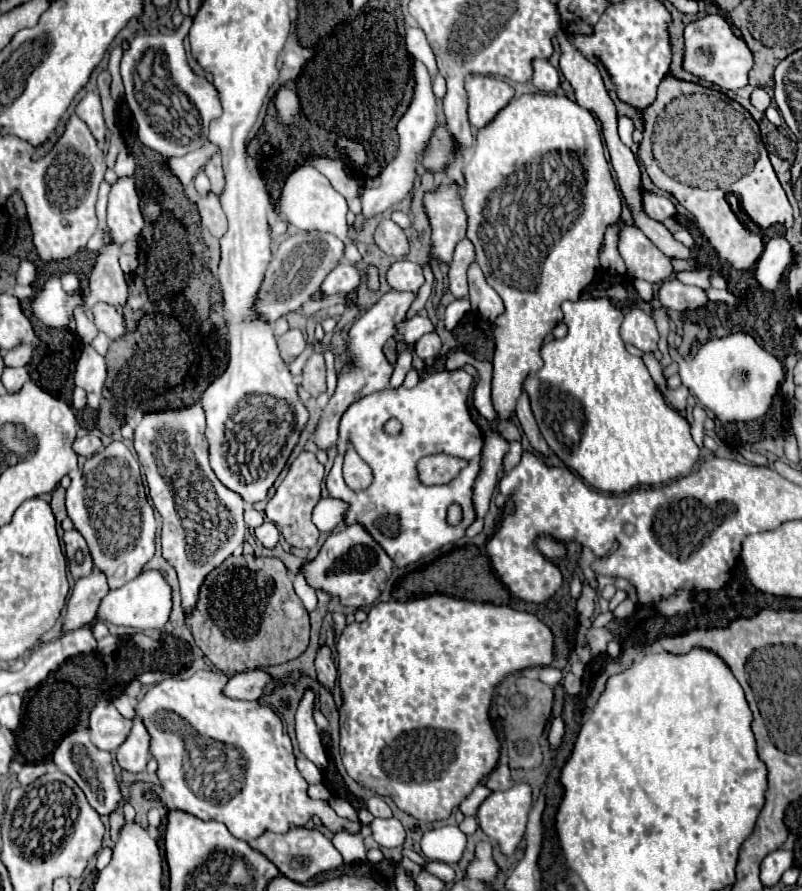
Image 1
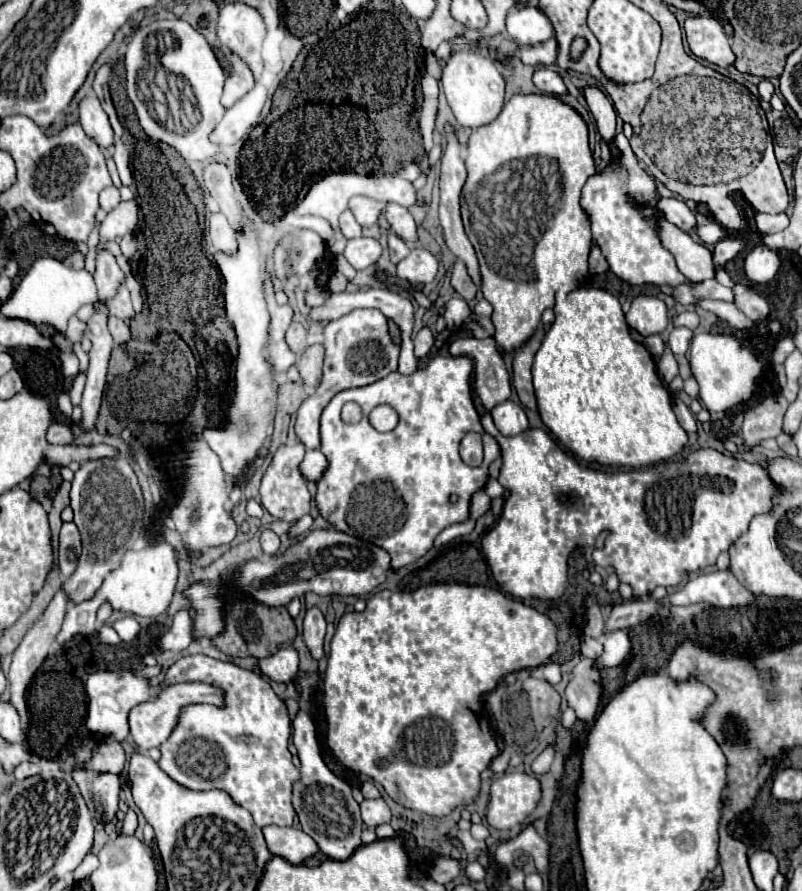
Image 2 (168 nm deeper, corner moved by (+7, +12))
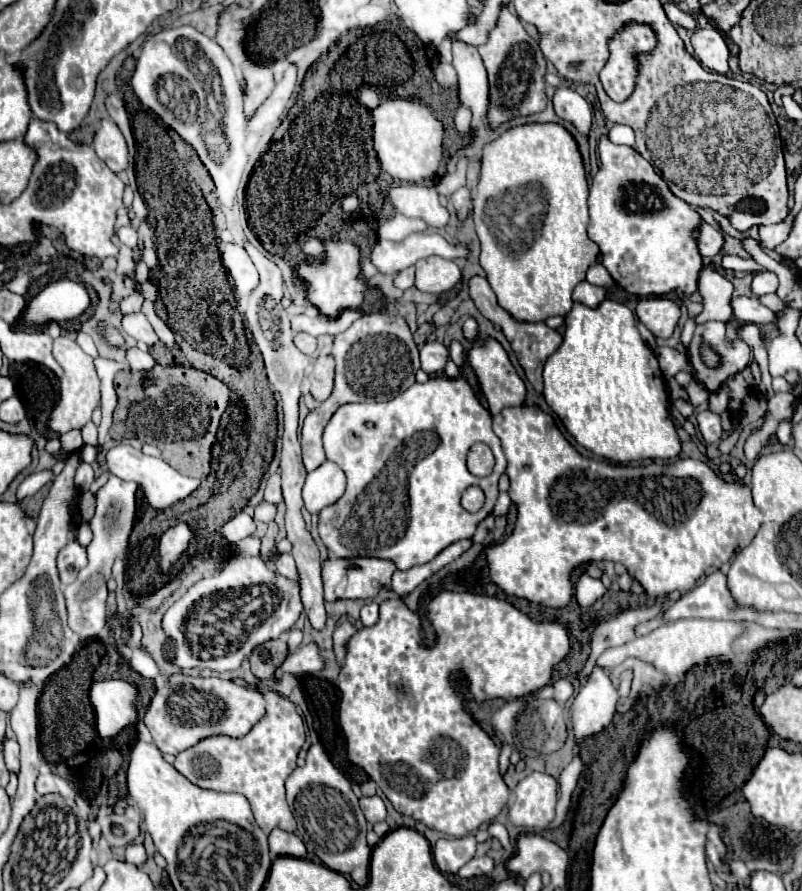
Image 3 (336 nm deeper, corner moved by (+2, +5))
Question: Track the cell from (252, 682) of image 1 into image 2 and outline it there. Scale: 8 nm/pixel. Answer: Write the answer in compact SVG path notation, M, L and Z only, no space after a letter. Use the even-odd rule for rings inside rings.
M287 646L283 650L279 650L273 656L267 656L263 660L259 660L261 672L265 676L269 676L275 682L291 682L297 674L299 668L299 654L295 648Z

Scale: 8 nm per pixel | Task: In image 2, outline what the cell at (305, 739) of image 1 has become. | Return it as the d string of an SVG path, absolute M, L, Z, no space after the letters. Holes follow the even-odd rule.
M299 712L293 720L293 744L301 760L299 780L293 784L293 808L305 834L309 834L319 850L331 860L347 860L361 846L363 820L359 804L351 796L351 786L337 778L321 758L315 726L305 712Z

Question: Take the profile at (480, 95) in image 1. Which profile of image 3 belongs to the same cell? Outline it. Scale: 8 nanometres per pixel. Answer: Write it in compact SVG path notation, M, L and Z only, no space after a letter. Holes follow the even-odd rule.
M454 43L454 69L458 73L458 97L460 105L472 113L472 131L486 129L488 117L488 75L482 63L482 57L476 53L476 47L466 43Z

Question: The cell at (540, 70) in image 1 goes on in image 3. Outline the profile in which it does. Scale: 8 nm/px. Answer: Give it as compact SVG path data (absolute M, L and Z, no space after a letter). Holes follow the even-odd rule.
M560 85L552 95L552 105L558 117L574 123L578 131L588 135L592 125L592 105L584 97L580 97L574 89Z

